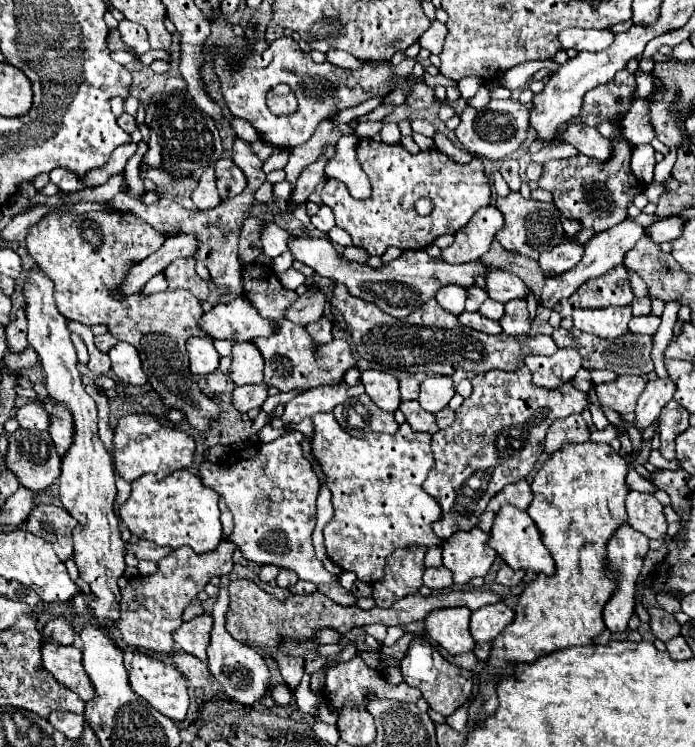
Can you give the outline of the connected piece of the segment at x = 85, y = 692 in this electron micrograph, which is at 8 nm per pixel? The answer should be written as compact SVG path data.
M52 638L42 640L42 666L84 702L96 696L92 682L82 666L82 652L76 646L62 646Z

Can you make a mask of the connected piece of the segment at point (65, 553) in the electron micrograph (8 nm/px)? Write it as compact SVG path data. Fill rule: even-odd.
M38 506L26 520L26 530L46 538L62 562L73 554L72 532L76 525L76 520L64 508L56 506Z

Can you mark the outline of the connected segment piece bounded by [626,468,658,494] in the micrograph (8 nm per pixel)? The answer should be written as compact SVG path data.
M632 468L628 470L628 476L626 476L626 482L628 482L628 486L630 488L634 488L634 490L640 490L640 492L650 492L650 494L654 494L658 488L656 486L652 486L644 476L640 476L638 472L634 472Z

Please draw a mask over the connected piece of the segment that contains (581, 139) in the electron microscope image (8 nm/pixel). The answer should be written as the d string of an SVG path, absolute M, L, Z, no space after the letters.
M574 122L568 124L562 132L560 138L552 138L550 142L542 142L542 140L534 140L530 144L530 154L536 154L538 150L546 148L546 146L558 146L558 144L570 144L574 146L580 154L600 160L604 162L610 154L612 154L612 144L610 140L606 140L596 128L586 126L582 122Z

